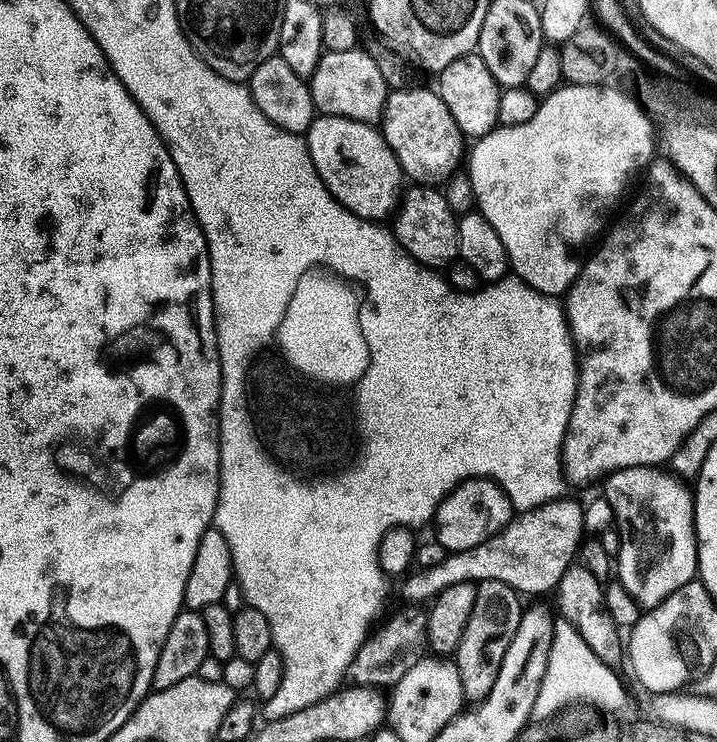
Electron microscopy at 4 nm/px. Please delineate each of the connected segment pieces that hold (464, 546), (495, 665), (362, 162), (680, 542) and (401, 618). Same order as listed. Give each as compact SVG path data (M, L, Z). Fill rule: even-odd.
M474 476L460 481L436 508L435 543L444 547L445 553L469 552L501 532L513 519L514 509L504 489L486 476Z
M482 580L476 584L474 606L470 610L470 618L466 618L466 626L462 630L462 638L454 653L454 661L461 676L465 701L484 701L499 677L502 658L510 647L511 639L518 630L522 613L521 593L506 586L501 580Z
M320 114L308 128L306 143L322 182L346 210L373 222L384 222L397 211L406 177L379 127L345 116Z
M660 466L619 468L603 481L604 496L616 515L614 524L621 540L618 580L644 610L657 607L668 595L674 594L674 590L692 582L698 572L694 492L689 485L687 488L683 484L685 481L679 475L671 471L663 472L664 470Z
M427 611L400 612L382 624L364 639L364 644L348 667L348 676L353 685L396 685L415 663L426 656L429 647Z

